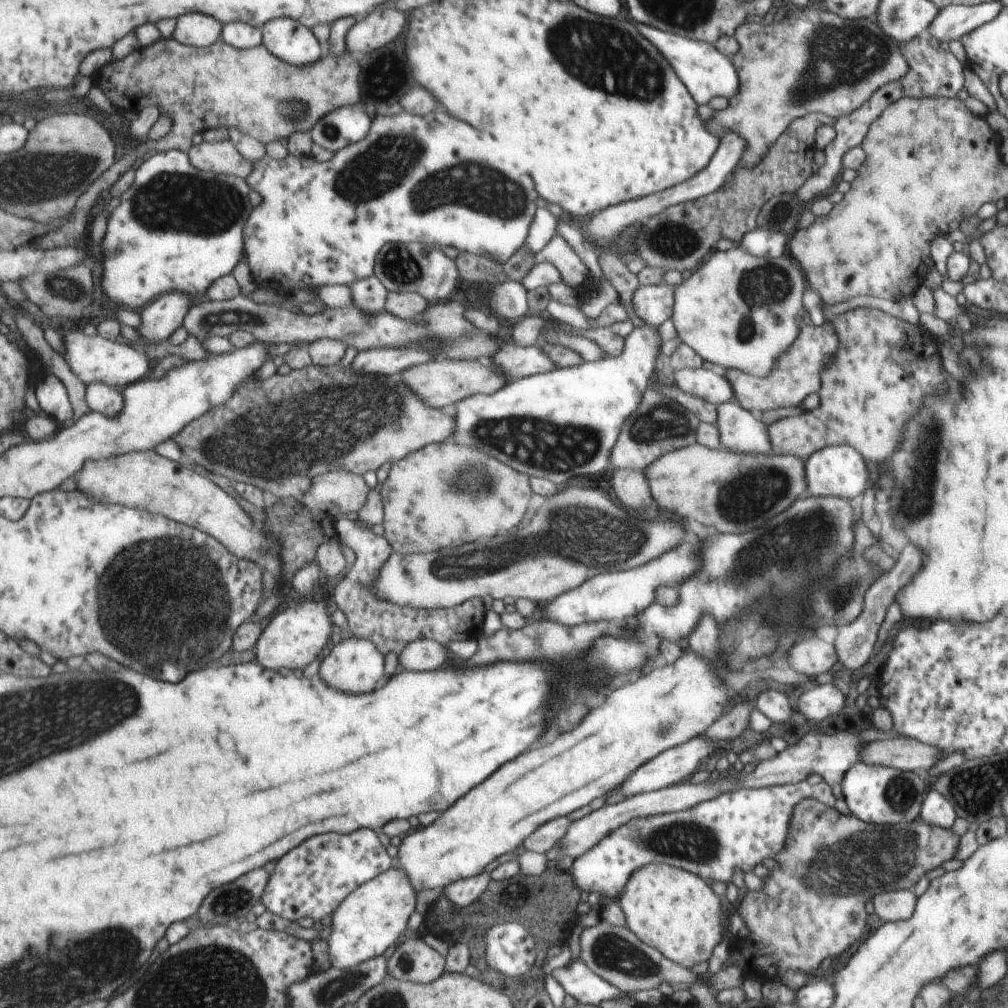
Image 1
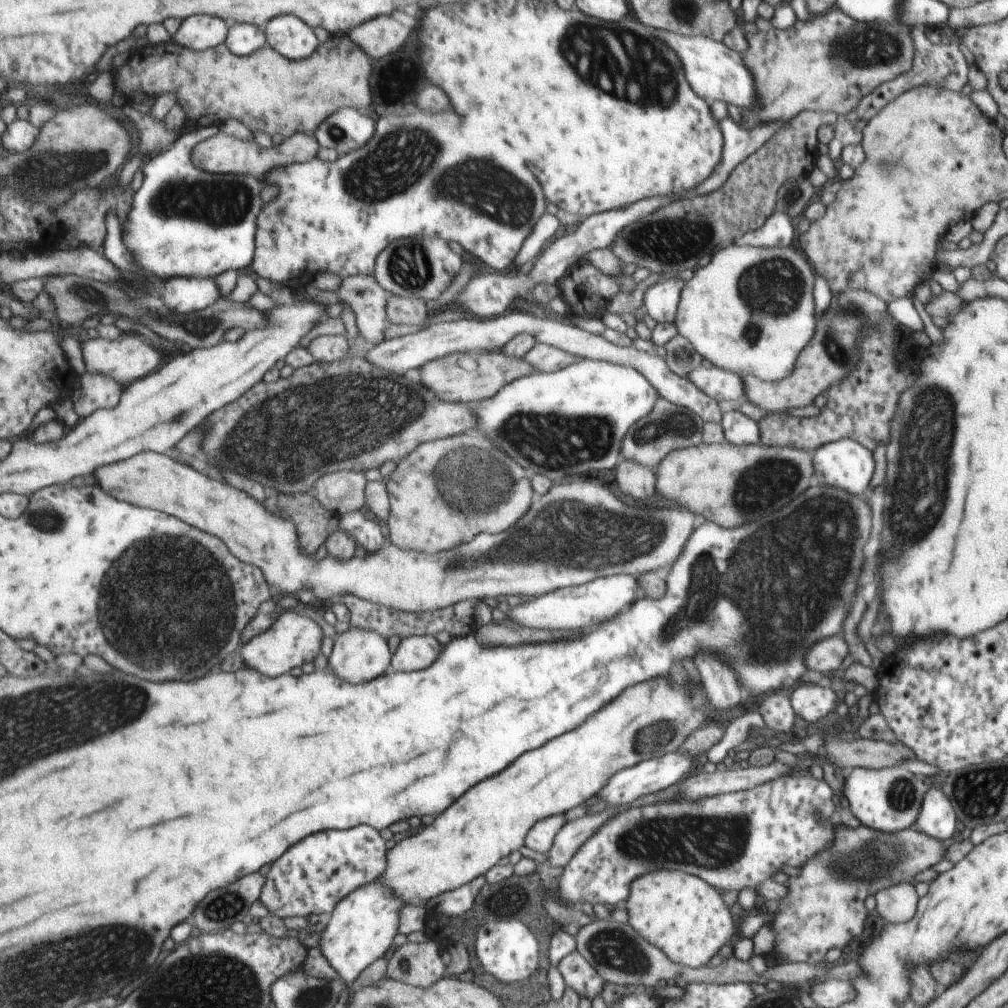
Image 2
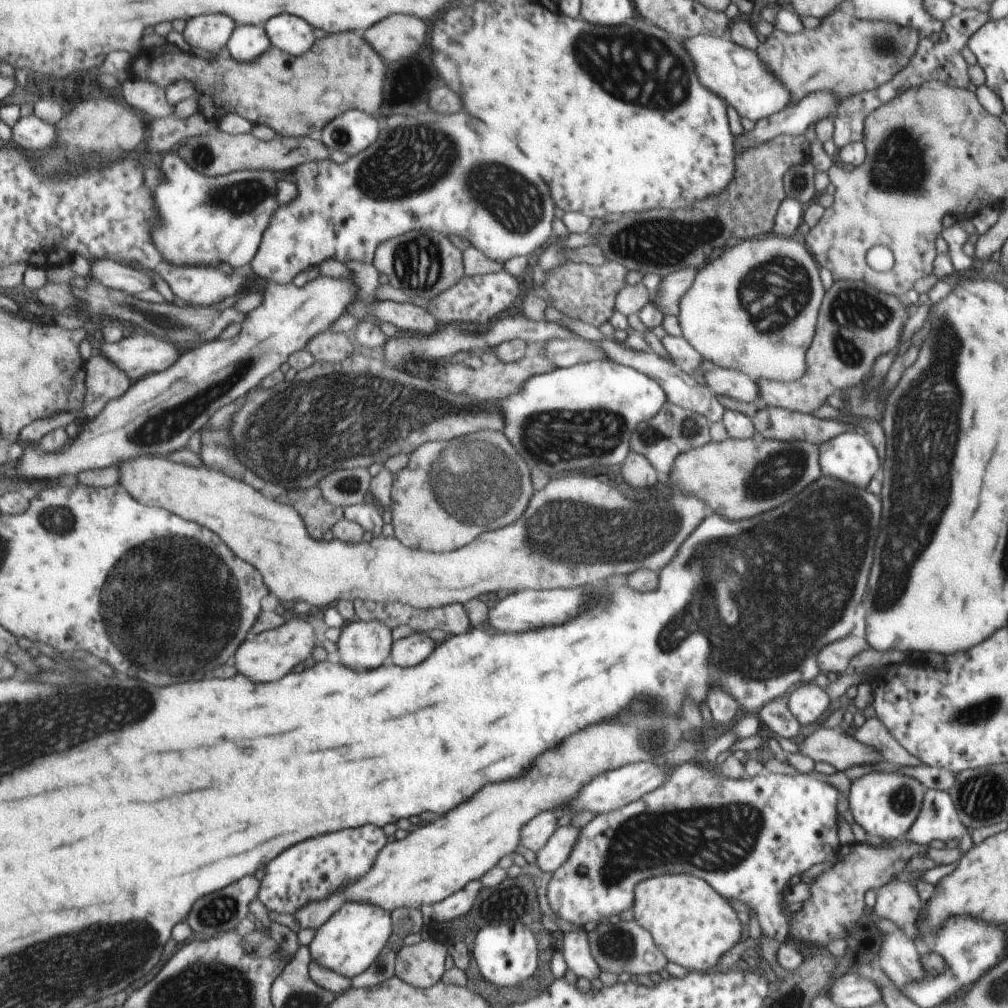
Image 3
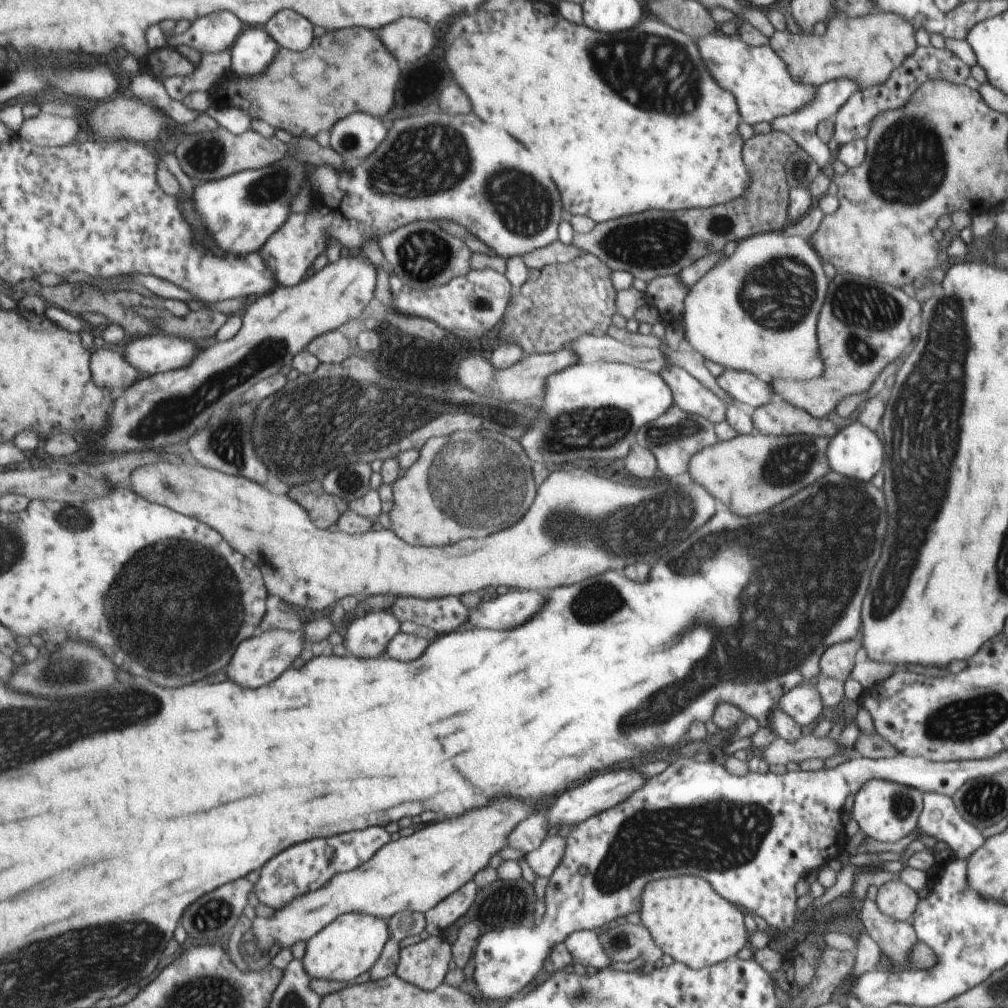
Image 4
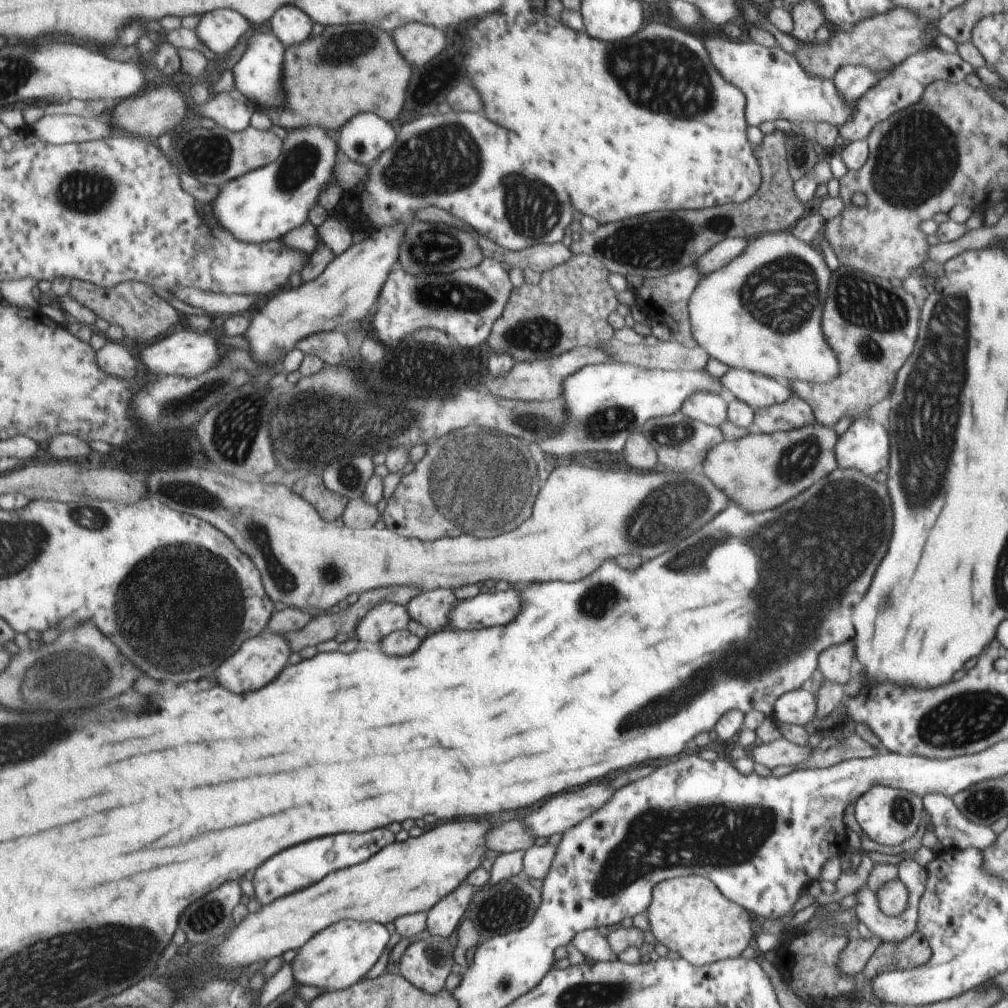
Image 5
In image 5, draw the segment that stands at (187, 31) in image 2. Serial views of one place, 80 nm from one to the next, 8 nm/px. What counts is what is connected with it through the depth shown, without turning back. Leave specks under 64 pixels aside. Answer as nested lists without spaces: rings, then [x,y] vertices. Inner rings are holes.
[[[217,10],[209,12],[209,16],[203,16],[203,20],[197,26],[197,34],[203,38],[205,46],[209,46],[215,54],[222,58],[238,46],[251,28],[249,20],[241,16],[235,10]]]

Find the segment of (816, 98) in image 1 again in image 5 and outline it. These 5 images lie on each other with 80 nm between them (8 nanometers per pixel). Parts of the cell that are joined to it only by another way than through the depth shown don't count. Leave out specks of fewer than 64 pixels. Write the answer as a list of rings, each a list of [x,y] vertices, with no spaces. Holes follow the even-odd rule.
[[[896,6],[884,15],[873,16],[857,23],[855,27],[850,28],[849,32],[842,29],[832,30],[830,38],[825,42],[815,40],[811,44],[801,43],[791,34],[778,32],[767,21],[761,27],[775,38],[778,48],[783,49],[789,56],[795,57],[809,73],[831,79],[846,65],[865,66],[871,72],[881,74],[889,70],[889,66],[898,66],[923,48],[934,46],[935,38],[939,35],[937,22],[921,20],[917,12]]]

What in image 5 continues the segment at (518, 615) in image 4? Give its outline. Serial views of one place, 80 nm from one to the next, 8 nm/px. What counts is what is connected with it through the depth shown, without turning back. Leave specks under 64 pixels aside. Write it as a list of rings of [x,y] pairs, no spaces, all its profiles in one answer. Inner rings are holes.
[[[517,587],[505,592],[478,593],[477,596],[458,601],[449,614],[448,628],[475,630],[499,624],[509,624],[519,614]]]

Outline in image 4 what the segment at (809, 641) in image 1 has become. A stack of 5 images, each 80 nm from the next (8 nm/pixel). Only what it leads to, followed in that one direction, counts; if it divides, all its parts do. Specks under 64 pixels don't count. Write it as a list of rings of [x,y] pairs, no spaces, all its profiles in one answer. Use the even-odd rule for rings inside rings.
[[[859,638],[830,645],[819,660],[822,677],[847,680],[854,664],[861,656],[860,651]]]

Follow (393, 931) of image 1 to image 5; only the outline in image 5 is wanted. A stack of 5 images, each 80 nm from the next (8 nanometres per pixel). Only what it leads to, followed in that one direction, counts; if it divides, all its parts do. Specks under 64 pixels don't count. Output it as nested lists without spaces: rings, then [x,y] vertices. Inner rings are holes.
[[[343,920],[325,928],[302,948],[291,962],[294,984],[319,986],[325,993],[344,991],[365,979],[365,974],[381,960],[391,942],[389,930],[377,922]]]

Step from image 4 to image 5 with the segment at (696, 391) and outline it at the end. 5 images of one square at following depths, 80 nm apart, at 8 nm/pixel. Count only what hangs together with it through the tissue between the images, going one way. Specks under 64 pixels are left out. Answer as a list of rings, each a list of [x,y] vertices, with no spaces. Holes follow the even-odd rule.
[[[697,392],[680,408],[681,414],[693,421],[719,427],[725,422],[725,402],[711,392]]]

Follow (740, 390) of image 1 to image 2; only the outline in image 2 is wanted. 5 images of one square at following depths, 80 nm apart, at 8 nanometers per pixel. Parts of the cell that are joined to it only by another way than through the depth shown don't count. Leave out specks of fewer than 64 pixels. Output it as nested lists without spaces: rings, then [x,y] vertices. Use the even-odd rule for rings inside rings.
[[[849,288],[831,296],[827,310],[817,318],[811,340],[805,344],[796,367],[783,380],[763,381],[751,376],[743,376],[743,394],[748,402],[767,412],[786,411],[811,405],[817,395],[827,392],[831,385],[841,382],[847,372],[854,370],[859,362],[855,340],[863,326],[875,326],[879,320],[889,320],[887,302],[877,298],[867,290]]]

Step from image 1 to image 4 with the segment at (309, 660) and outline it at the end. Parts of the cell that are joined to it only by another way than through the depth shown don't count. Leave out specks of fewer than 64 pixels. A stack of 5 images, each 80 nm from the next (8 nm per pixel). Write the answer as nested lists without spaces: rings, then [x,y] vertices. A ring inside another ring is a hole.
[[[269,630],[263,632],[260,636],[255,636],[245,640],[236,649],[231,662],[227,664],[229,676],[237,680],[239,684],[245,684],[247,688],[257,688],[275,682],[283,672],[287,672],[293,662],[300,658],[305,647],[310,645],[305,642],[305,632],[289,632],[289,630]]]

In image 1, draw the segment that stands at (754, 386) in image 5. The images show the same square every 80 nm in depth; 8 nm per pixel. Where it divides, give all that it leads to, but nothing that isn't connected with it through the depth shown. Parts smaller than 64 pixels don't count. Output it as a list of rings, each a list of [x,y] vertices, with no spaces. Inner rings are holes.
[[[683,369],[666,370],[668,376],[680,386],[684,392],[700,397],[709,404],[723,404],[733,397],[733,390],[725,380],[725,370],[716,369]]]

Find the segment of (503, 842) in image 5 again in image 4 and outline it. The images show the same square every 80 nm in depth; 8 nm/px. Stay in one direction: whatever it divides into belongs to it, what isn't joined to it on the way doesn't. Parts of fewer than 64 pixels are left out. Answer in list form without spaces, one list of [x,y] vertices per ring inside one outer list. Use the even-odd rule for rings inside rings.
[[[543,813],[531,814],[521,820],[507,836],[507,847],[523,852],[535,850],[547,836],[547,820]]]

